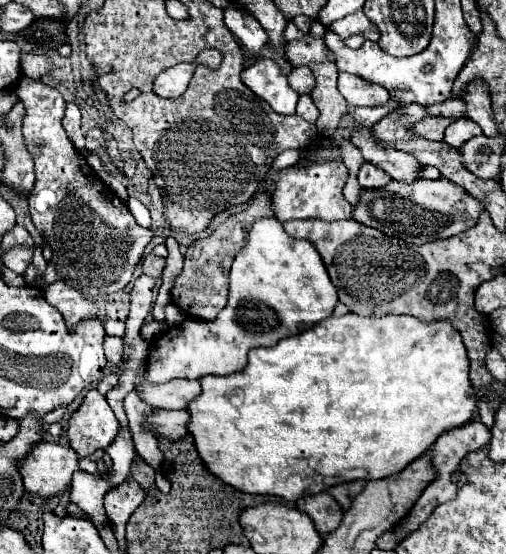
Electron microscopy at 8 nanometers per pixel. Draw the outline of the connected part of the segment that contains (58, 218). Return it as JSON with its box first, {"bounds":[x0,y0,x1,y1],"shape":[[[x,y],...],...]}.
{"bounds":[17,54,155,298],"shape":[[[25,54],[21,56],[21,68],[25,76],[19,78],[17,92],[25,104],[23,136],[25,146],[33,156],[37,178],[35,188],[29,194],[29,214],[35,228],[53,250],[45,282],[65,282],[93,298],[119,292],[131,282],[133,270],[139,264],[145,246],[155,238],[155,232],[141,228],[127,204],[115,197],[85,160],[77,158],[77,152],[71,152],[77,150],[73,142],[69,142],[69,152],[63,152],[63,148],[61,152],[53,152],[53,132],[63,130],[61,120],[65,100],[55,88],[39,82],[43,74],[51,72],[51,60],[39,54]]]}

